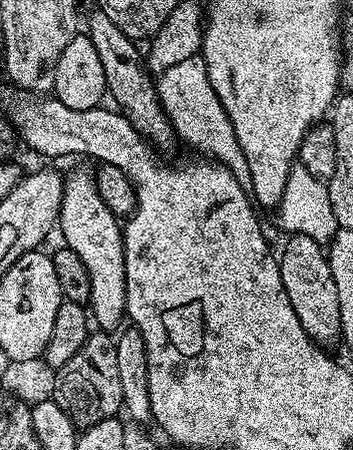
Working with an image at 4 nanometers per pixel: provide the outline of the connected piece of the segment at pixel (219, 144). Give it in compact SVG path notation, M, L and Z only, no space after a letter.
M185 58L185 62L177 62L177 66L169 66L169 70L165 70L158 77L157 91L159 100L163 103L165 114L171 119L171 125L175 127L176 137L182 143L184 140L189 147L196 148L199 151L196 153L214 160L216 164L224 164L237 179L243 176L245 154L233 134L233 126L229 122L229 114L225 114L225 110L221 106L217 94L209 82L209 74L205 70L202 59Z

